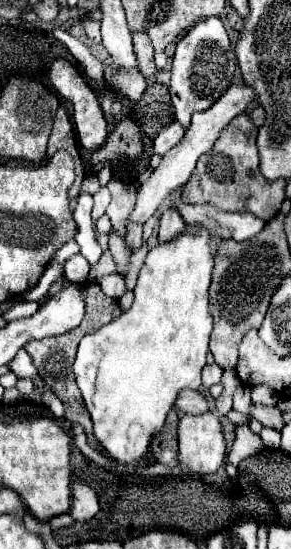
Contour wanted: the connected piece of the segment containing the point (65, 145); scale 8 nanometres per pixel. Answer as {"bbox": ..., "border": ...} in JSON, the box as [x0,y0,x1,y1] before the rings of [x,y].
{"bbox":[47,104,85,200],"border":[[[63,104],[59,106],[55,122],[53,122],[53,130],[51,130],[51,136],[49,136],[49,146],[47,146],[47,158],[51,158],[57,150],[67,150],[71,154],[73,162],[75,162],[77,178],[69,188],[69,198],[75,200],[79,196],[79,186],[81,186],[81,182],[85,178],[85,172],[83,172],[81,158],[79,158],[77,142],[75,142],[75,136],[73,136],[73,128],[71,128],[71,122],[69,122],[69,116],[67,116]]]}

